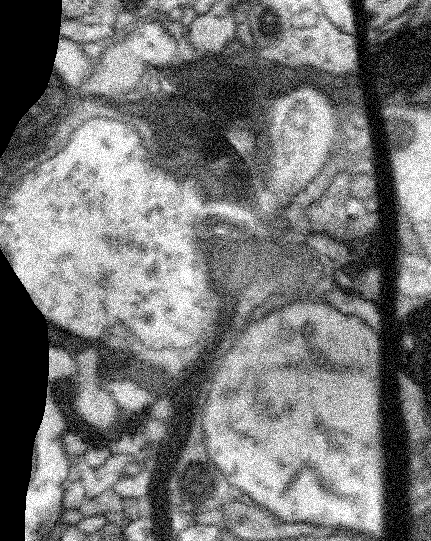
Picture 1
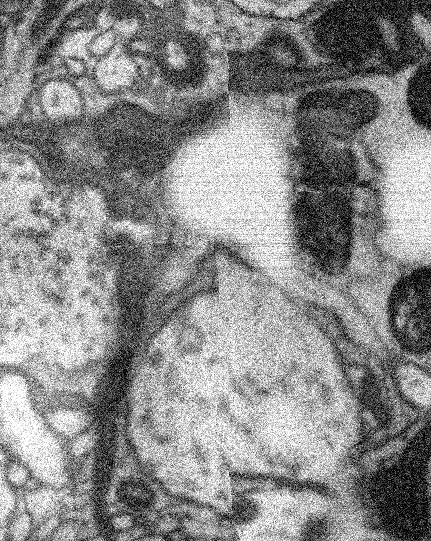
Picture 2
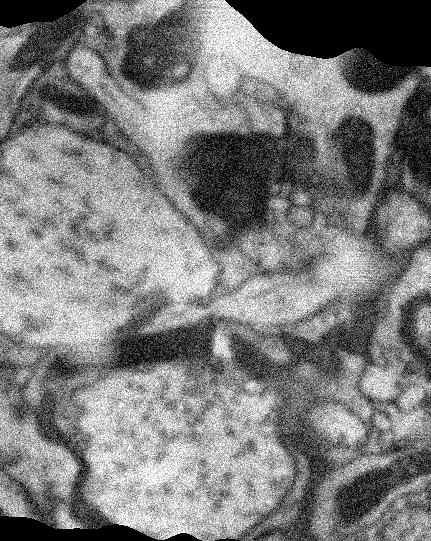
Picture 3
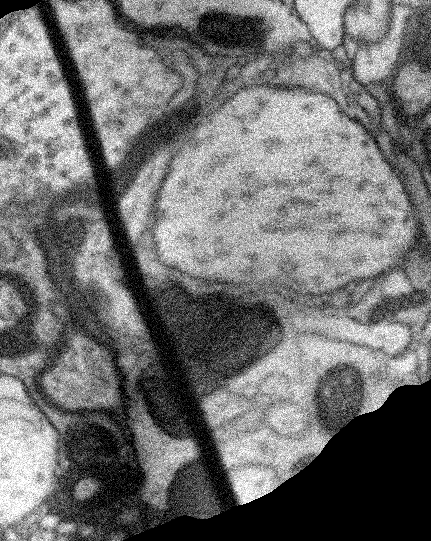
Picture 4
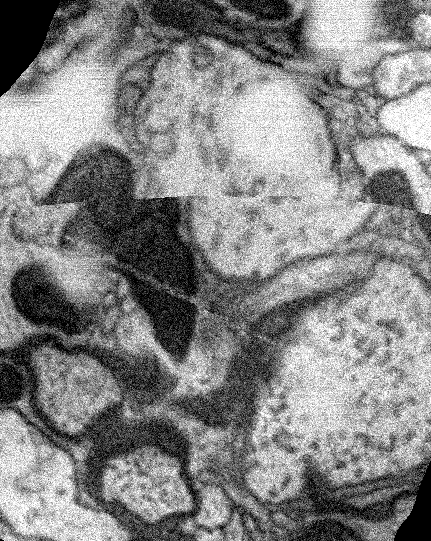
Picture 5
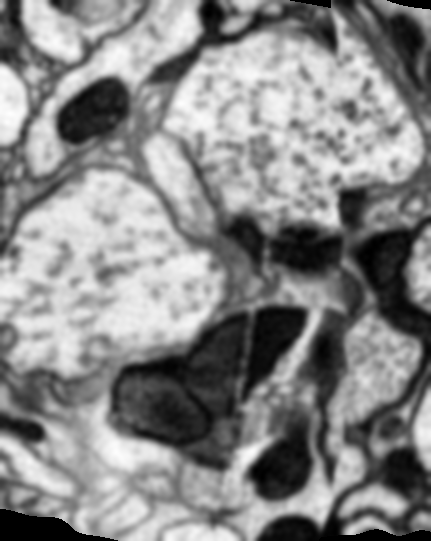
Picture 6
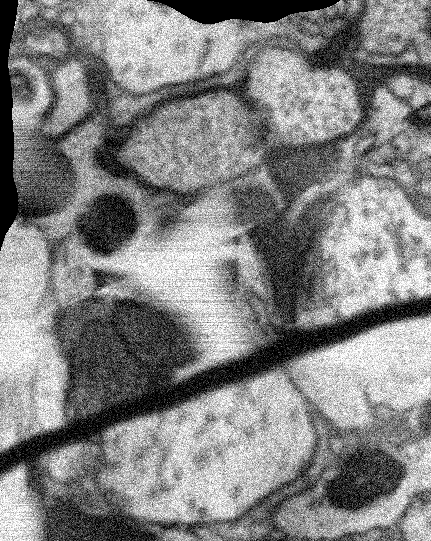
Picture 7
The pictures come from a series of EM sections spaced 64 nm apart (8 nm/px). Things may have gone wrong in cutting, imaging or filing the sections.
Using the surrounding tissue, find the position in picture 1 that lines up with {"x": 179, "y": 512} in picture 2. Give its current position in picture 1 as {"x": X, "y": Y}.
{"x": 237, "y": 504}

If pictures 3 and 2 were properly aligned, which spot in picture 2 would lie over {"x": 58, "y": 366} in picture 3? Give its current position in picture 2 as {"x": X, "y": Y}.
{"x": 105, "y": 398}

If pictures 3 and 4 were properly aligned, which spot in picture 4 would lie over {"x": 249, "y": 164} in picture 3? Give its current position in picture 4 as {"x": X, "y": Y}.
{"x": 198, "y": 358}

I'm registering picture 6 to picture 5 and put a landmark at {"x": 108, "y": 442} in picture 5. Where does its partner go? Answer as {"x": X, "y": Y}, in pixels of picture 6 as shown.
{"x": 414, "y": 313}

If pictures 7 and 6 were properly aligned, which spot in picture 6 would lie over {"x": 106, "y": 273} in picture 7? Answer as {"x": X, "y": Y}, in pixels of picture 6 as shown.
{"x": 223, "y": 465}

